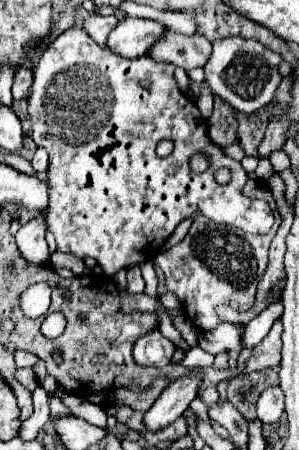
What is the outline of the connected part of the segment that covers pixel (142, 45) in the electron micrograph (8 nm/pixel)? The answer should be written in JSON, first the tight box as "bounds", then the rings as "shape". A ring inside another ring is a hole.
{"bounds":[108,17,166,59],"shape":[[[126,17],[118,23],[116,29],[112,29],[108,37],[108,47],[128,59],[146,55],[158,39],[162,39],[162,33],[166,27],[152,19],[132,19]]]}

